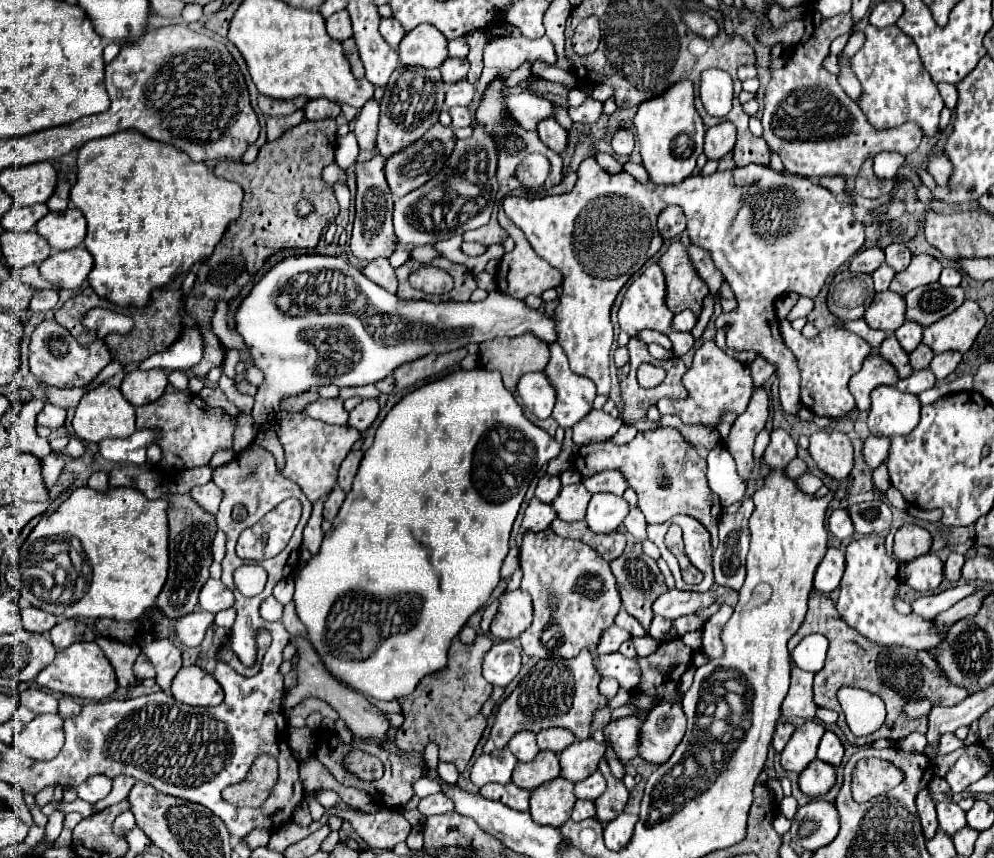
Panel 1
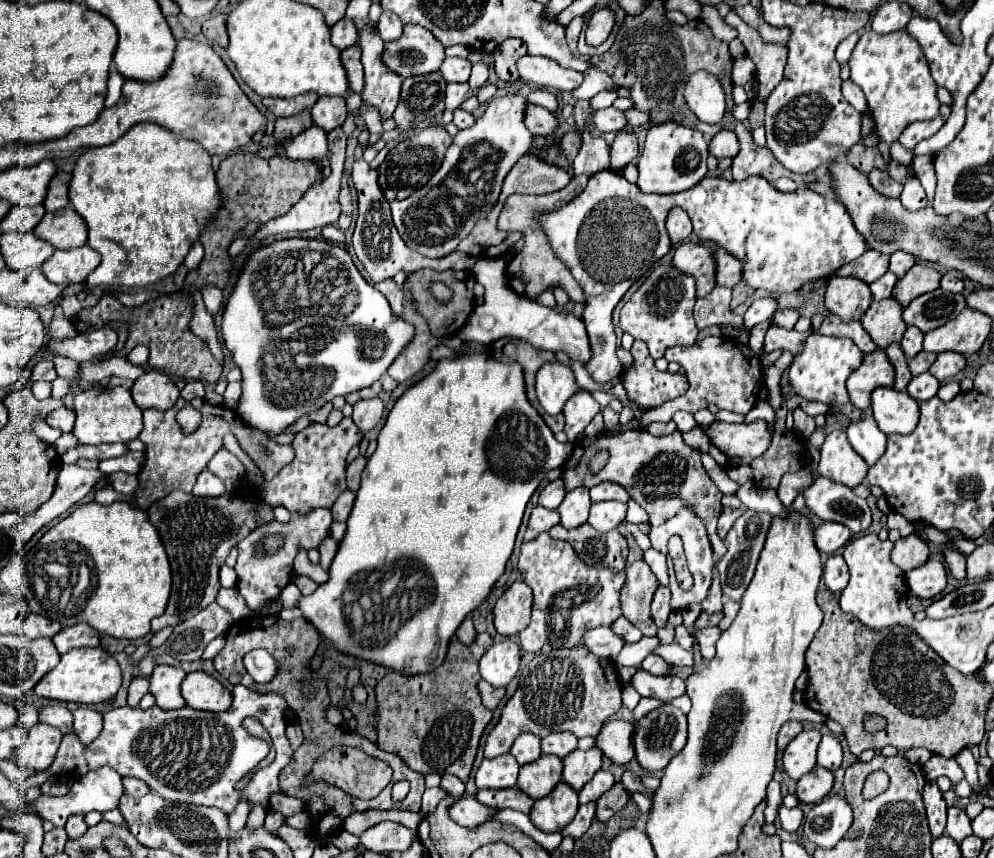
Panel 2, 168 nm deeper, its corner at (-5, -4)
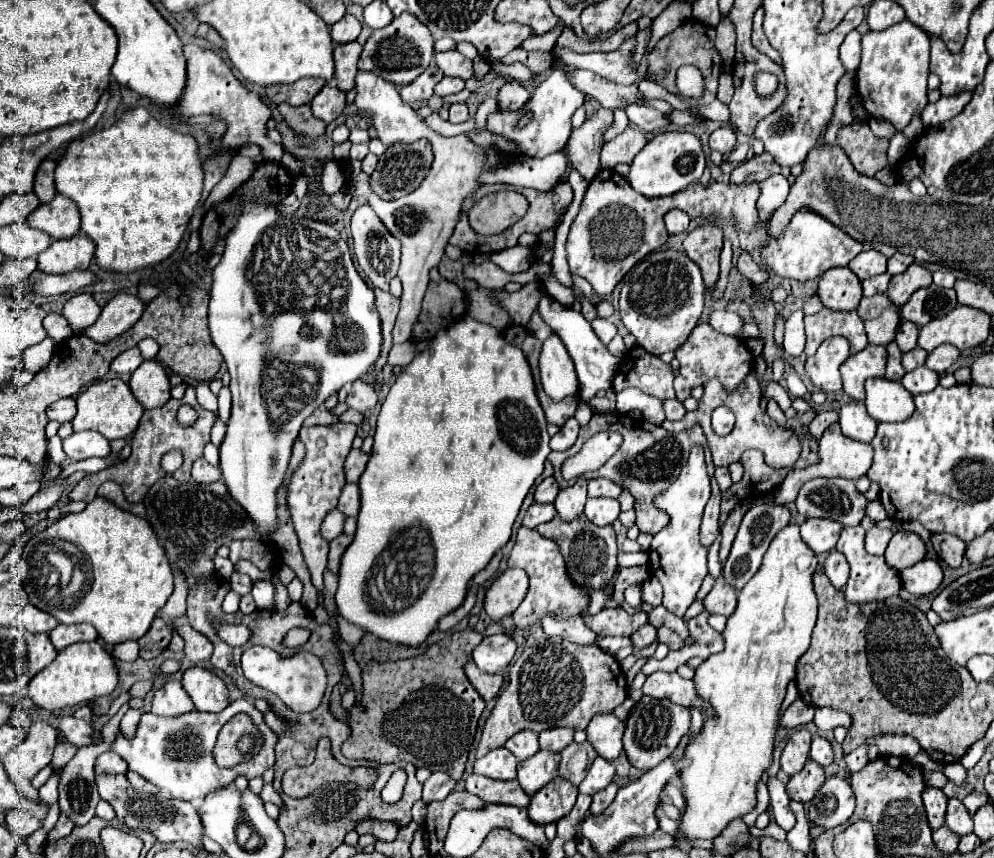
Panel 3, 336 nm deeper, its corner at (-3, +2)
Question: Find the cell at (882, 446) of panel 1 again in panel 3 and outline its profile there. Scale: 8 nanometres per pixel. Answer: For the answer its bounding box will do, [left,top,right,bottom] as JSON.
[840,402,878,442]

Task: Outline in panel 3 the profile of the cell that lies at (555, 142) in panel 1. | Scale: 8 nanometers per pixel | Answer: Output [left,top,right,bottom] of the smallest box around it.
[496,82,530,110]

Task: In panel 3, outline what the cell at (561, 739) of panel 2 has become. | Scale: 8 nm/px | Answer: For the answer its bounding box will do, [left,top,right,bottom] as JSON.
[540,728,574,750]

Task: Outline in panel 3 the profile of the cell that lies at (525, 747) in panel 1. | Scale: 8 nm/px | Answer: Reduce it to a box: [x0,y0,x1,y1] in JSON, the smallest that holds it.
[504,730,540,760]

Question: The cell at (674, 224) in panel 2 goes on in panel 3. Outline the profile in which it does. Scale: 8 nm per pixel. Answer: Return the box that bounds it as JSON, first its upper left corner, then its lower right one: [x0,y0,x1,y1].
[664,210,688,234]

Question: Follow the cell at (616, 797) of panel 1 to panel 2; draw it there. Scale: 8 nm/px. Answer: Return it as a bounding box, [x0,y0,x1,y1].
[596,782,630,822]

